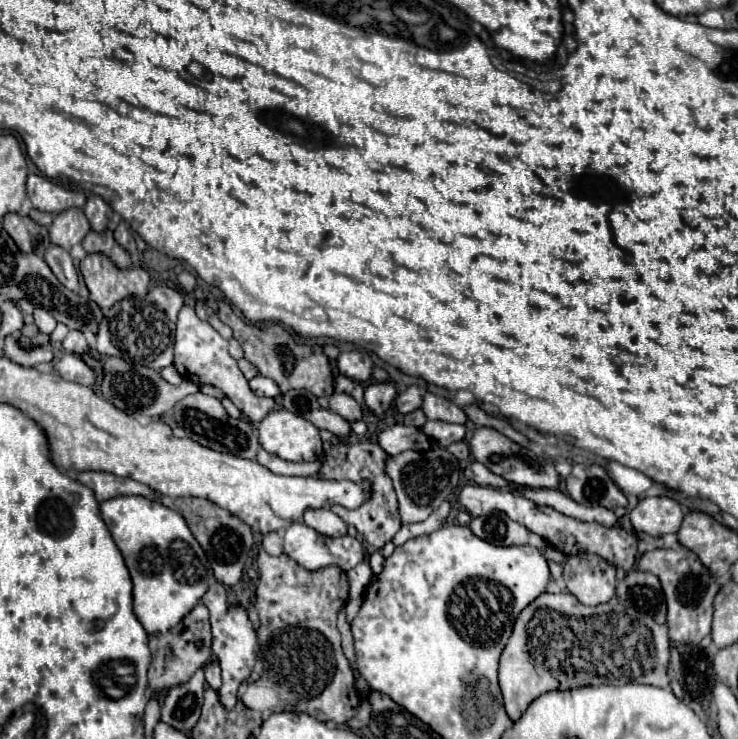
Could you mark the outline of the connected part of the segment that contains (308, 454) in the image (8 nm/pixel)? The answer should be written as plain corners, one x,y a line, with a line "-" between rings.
283,407
269,411
261,421
259,443
285,461
315,461
323,455
319,429

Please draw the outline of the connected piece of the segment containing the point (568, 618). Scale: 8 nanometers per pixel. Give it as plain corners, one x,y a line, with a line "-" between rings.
541,593
533,603
529,603
519,613
519,619
515,621
513,633
509,637
509,643
505,645
505,649
501,653
501,661
499,661
499,685
501,685
501,691
503,691
503,701
505,701
507,713
509,713
509,717
513,721
517,721
533,699
537,699
539,695
543,695
547,691
553,691
553,689
571,689
571,685
573,687
585,687
585,685
597,687
597,685
623,685
623,683
645,683
645,685
655,685
655,687
667,687
669,685
669,681
665,677
667,663
669,663
669,635
667,635
667,627
665,625
657,625
649,615
639,615
635,609
625,609
623,605
613,605
613,603
603,603
603,605
587,607
587,605
579,603
571,593
559,593
559,595

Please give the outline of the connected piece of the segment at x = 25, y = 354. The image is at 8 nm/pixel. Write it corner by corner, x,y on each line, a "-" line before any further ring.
9,335
5,337
3,343
3,353
13,361
19,363
23,367
35,367
37,363
51,363
55,359
55,353
51,351
51,347
21,347
17,335

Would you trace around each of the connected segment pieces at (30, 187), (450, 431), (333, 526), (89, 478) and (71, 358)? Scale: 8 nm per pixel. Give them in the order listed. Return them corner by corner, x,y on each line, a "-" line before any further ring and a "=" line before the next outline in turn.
31,173
27,177
27,197
31,199
33,207
39,211
47,211
47,213
61,213
69,207
83,207
85,205
85,195
83,193
75,193
69,189
63,189
57,183
47,181
41,175
=
427,421
423,425
423,433
437,441
437,445
447,447
453,441
461,441
465,437
465,425
459,423
443,423
443,421
=
307,509
303,513
303,521
313,527
315,531
323,533
323,535
329,535
329,537
339,537
339,535
345,535
347,533
347,525
343,523
343,519
339,515
335,515
331,509
=
81,471
77,475
77,481
83,483
83,485
87,485
89,489
93,489
95,499
99,503
101,501
107,501
111,497
117,497
117,495
143,495
147,499
155,499
155,493
147,485
137,483
133,479
117,477
117,475
111,475
111,473
=
63,353
63,357
55,363
57,373
73,383
81,383
91,387
97,381
97,373
93,367
89,367
79,355
71,355
71,353

